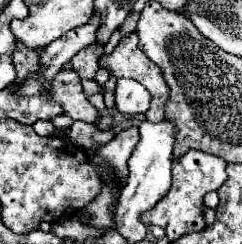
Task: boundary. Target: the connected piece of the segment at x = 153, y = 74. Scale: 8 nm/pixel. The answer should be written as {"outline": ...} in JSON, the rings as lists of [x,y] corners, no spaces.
{"outline":[[[135,31],[129,33],[129,37],[125,35],[109,55],[99,57],[99,65],[109,71],[109,77],[115,77],[115,79],[129,77],[129,79],[139,81],[153,97],[151,107],[145,113],[147,121],[151,123],[163,121],[163,107],[169,95],[169,87],[163,81],[161,69],[155,67],[155,63],[147,59],[147,55],[139,49],[137,43],[139,39]]]}

